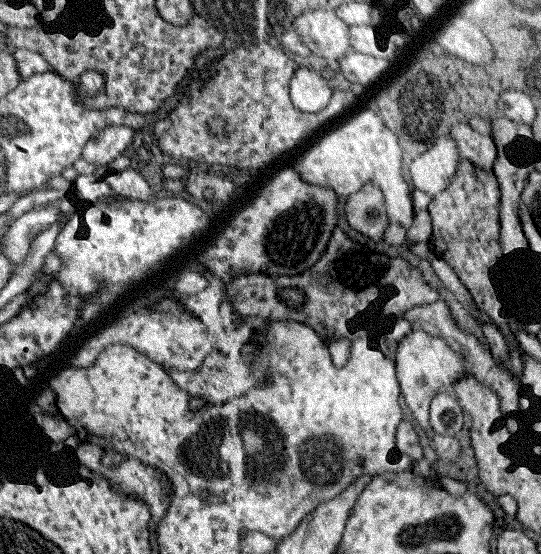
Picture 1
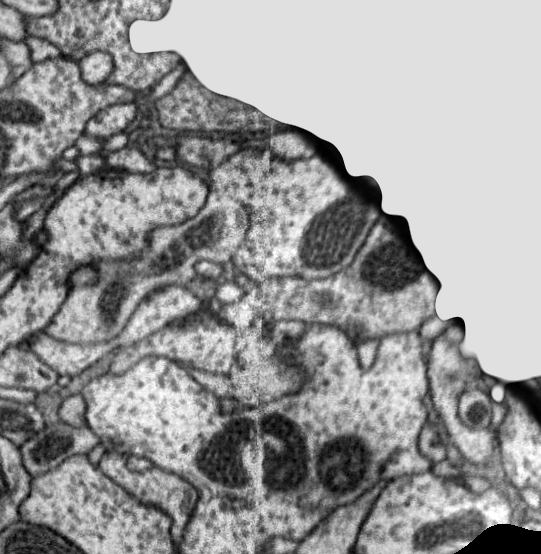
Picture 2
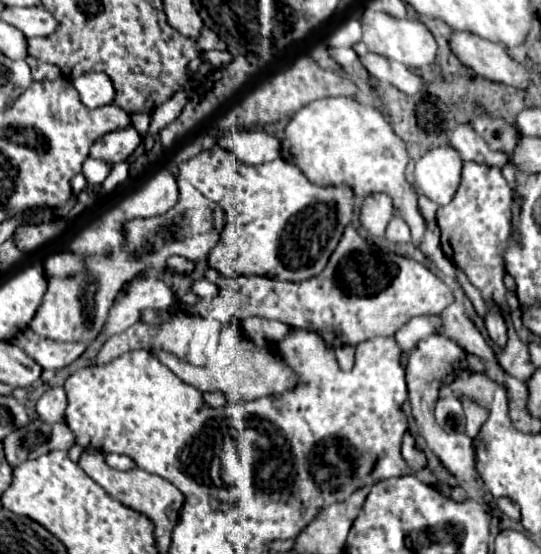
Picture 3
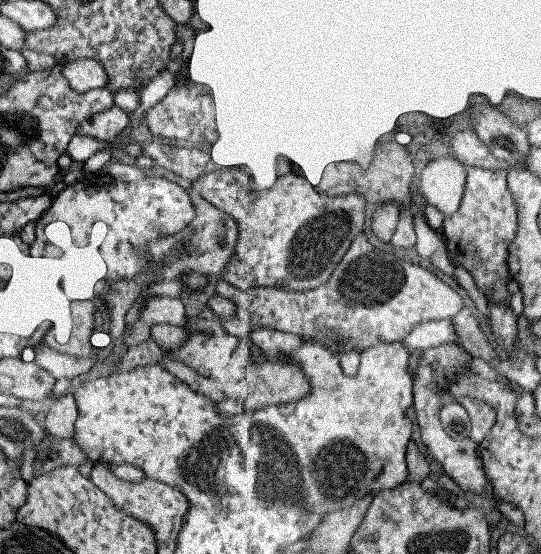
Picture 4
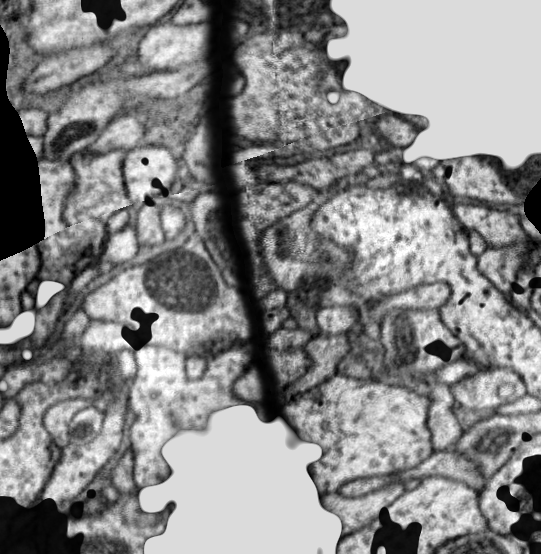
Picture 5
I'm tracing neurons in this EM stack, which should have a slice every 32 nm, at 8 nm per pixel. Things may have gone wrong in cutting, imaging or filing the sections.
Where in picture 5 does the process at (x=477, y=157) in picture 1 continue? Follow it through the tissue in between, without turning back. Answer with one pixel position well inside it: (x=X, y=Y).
(x=124, y=133)

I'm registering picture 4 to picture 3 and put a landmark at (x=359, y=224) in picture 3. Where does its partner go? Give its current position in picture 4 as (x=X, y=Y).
(x=367, y=234)

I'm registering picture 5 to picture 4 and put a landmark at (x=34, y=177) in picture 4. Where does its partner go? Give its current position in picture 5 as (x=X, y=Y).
(x=471, y=187)

